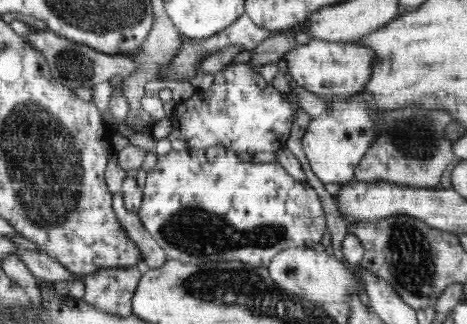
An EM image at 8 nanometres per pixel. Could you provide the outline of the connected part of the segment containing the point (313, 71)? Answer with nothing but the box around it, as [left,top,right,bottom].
[283,38,373,97]

